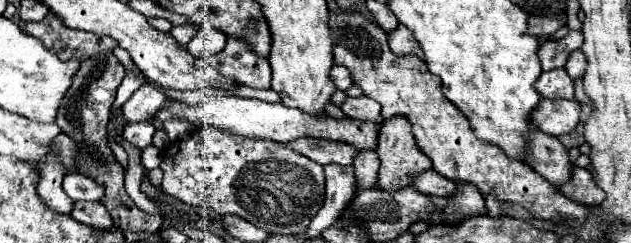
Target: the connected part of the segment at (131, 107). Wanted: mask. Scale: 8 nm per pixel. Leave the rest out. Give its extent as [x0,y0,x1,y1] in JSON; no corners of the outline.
[122,83,166,123]

